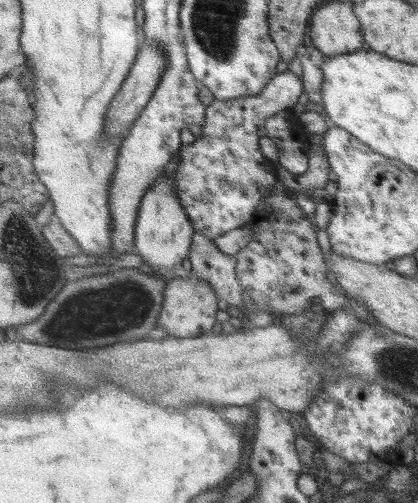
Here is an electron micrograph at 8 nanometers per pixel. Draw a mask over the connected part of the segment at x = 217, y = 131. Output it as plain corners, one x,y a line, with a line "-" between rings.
288,69
274,77
260,94
247,97
238,97
234,100
213,100
206,111
206,120
201,124
201,137
194,142
182,146
177,163
177,175
175,175
175,192
179,194
182,208
186,210
187,217
191,219
195,227
195,233
215,239
224,233
249,222
258,205
262,204
265,196
271,195
275,181
275,173
267,171
267,165
261,163
265,159
259,149
259,137
257,129
266,125
266,119
276,113
293,106
298,97
305,91
301,78

